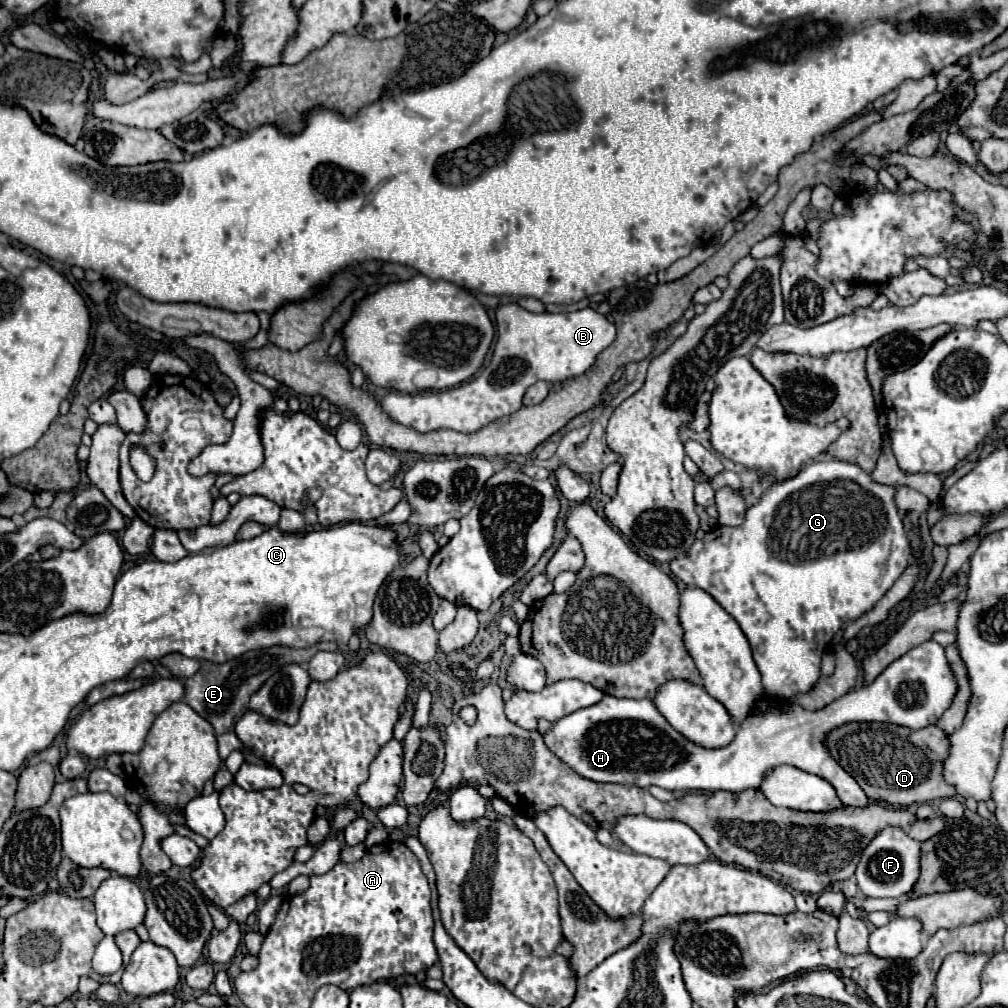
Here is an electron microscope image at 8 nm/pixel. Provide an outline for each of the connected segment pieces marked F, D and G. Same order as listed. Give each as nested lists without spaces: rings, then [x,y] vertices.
[[[884,828],[862,852],[862,858],[856,868],[858,888],[864,896],[872,898],[900,898],[914,892],[920,872],[920,842],[906,836],[902,828]]]
[[[850,722],[830,730],[824,744],[830,756],[860,784],[872,802],[906,806],[956,794],[942,778],[942,760],[948,752],[948,736],[936,726],[910,730],[896,724]]]
[[[826,458],[826,460],[812,460],[812,462],[804,464],[800,468],[800,472],[796,476],[792,476],[790,480],[770,484],[762,492],[762,498],[754,506],[750,506],[746,510],[742,526],[738,526],[738,528],[718,526],[718,528],[706,532],[704,540],[696,540],[690,546],[688,552],[684,552],[682,556],[678,556],[676,560],[670,562],[670,570],[686,586],[702,588],[704,592],[710,592],[710,596],[714,596],[714,600],[718,600],[718,604],[722,604],[722,608],[726,608],[726,612],[730,612],[730,616],[734,616],[734,620],[738,622],[738,626],[742,628],[742,632],[746,634],[746,638],[748,638],[748,642],[752,646],[754,662],[756,662],[756,666],[758,666],[758,670],[762,674],[762,684],[764,684],[764,690],[768,692],[768,696],[772,696],[772,698],[790,698],[794,694],[808,692],[818,682],[818,678],[820,678],[820,658],[824,654],[824,648],[832,642],[832,636],[846,622],[852,622],[852,620],[860,618],[862,614],[866,614],[868,610],[872,610],[876,606],[876,602],[900,578],[900,574],[904,572],[910,558],[912,558],[912,548],[910,548],[910,542],[906,538],[902,518],[898,516],[898,508],[896,508],[896,502],[894,502],[894,488],[876,484],[856,464]]]

